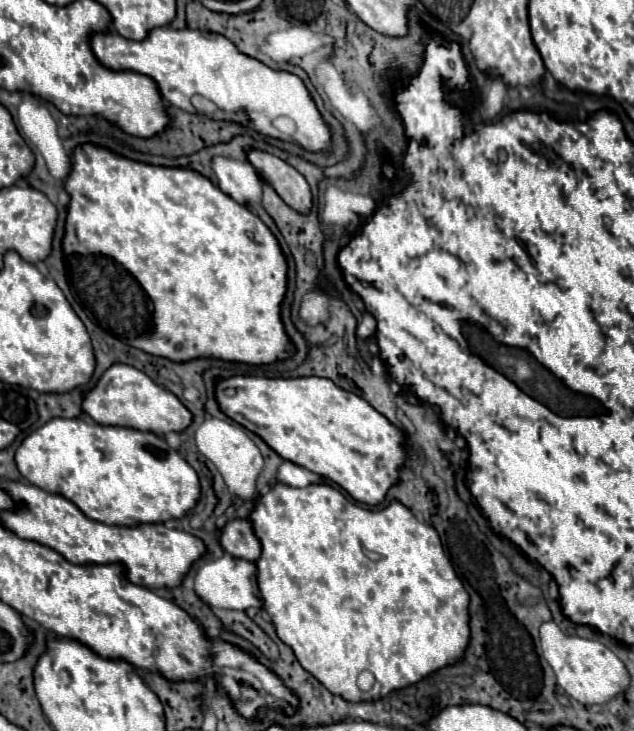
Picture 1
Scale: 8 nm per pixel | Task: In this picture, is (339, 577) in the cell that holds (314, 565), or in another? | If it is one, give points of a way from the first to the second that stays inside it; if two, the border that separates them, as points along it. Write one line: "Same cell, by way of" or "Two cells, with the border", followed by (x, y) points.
Same cell, by way of (328, 568)

